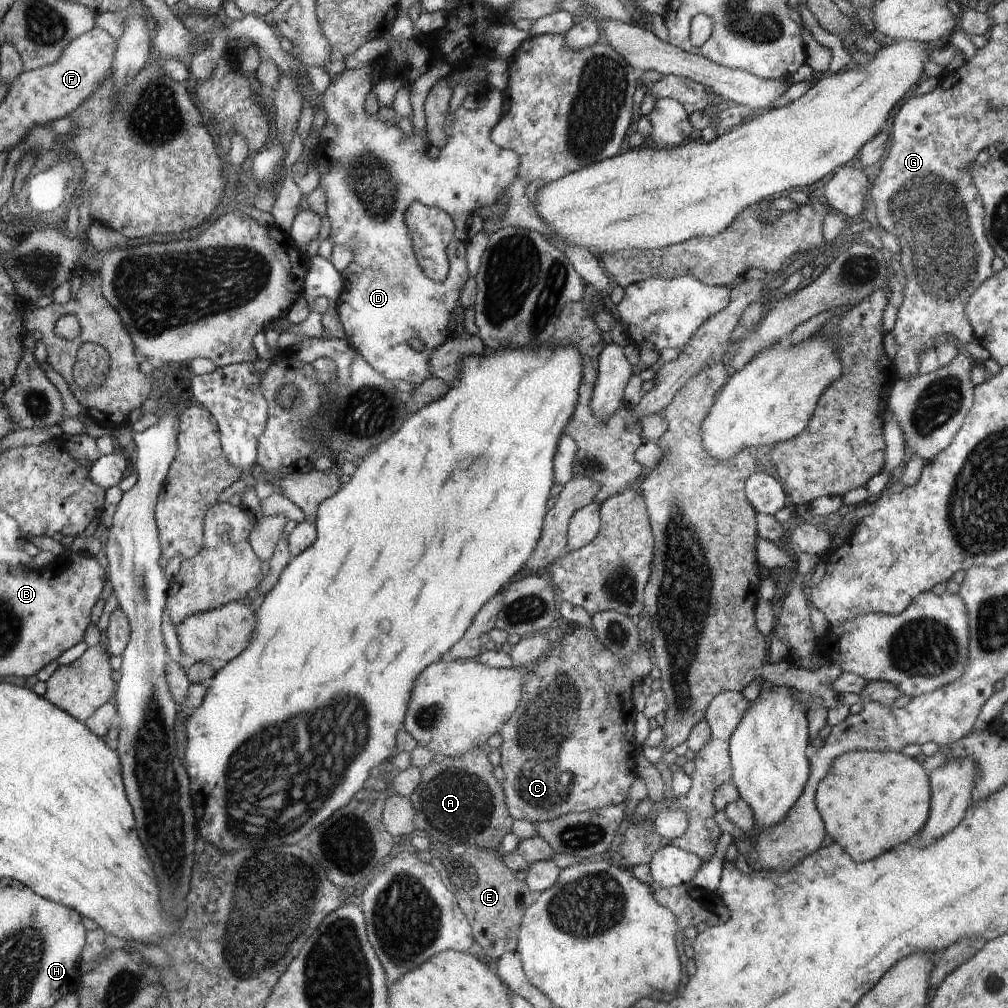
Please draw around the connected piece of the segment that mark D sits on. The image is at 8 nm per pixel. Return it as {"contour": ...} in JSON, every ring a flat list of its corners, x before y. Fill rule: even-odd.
{"contour":[[370,65,346,69,331,79,324,93,324,110,327,122,336,128,338,138,332,144,320,143,314,153,314,164,320,174,320,186,326,195,326,212,331,224,329,239,333,244,352,248,353,262,362,268,355,273,358,278,353,284,346,283,343,286,336,302,338,318,346,334,345,340,386,380,404,380,417,387,431,377,430,354,453,337,449,327,450,313,459,306,460,291,471,276,466,266,466,247,469,242,466,220,480,206,492,204,502,188,516,178,520,170,520,158,512,150,500,148,490,140,490,132,502,118,504,95,500,91,490,91,489,87,483,94,486,102,477,110,466,110,461,105,455,113,448,113,444,128,446,144,438,158,430,158,427,135,413,132,410,138,406,138,397,124,386,124,377,116,368,116,364,100,374,86,371,71],[412,202,420,202,428,207,438,206,448,212,455,223,456,235,453,243,447,247,449,273,442,282,434,282,426,277,418,264,413,241,404,222,404,214],[414,338,422,342,420,352,410,346,410,340]]}

